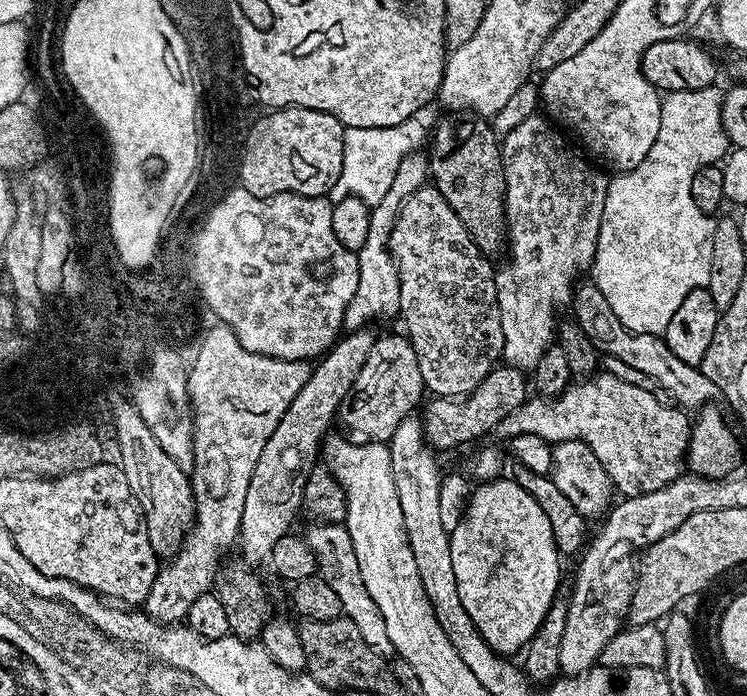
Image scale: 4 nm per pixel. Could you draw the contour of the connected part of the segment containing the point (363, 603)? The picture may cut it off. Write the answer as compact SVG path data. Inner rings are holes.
M316 522L313 528L306 532L306 539L310 550L314 550L318 574L330 587L334 594L338 594L338 602L343 615L348 617L354 626L358 626L358 634L370 650L378 655L388 658L393 655L390 634L386 634L386 621L382 619L382 610L378 610L374 598L370 598L370 590L366 590L366 582L362 582L362 570L358 570L358 554L354 554L354 542L350 542L350 534L343 523L330 524L327 522Z

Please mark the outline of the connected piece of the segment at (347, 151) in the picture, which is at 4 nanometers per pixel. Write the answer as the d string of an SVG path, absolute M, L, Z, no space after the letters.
M420 118L385 128L345 128L342 174L330 190L331 199L338 201L347 196L356 196L370 206L382 202L382 198L386 198L386 190L390 190L390 182L394 182L398 166L402 166L407 156L419 153L425 144L426 128L424 132Z

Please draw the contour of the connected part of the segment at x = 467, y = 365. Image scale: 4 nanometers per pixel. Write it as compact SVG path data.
M434 186L418 189L400 205L388 249L400 279L398 316L404 319L403 331L414 346L414 354L418 354L418 370L422 370L425 389L436 398L468 396L492 373L504 355L493 261L480 251L458 214L450 210L450 202Z

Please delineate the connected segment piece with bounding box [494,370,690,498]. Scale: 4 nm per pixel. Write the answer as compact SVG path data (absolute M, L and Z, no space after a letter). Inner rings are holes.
M600 370L587 378L577 379L555 398L532 399L525 399L514 414L498 422L494 436L507 441L518 434L538 434L538 438L551 445L563 440L586 442L586 446L594 450L594 458L598 458L606 474L610 474L613 489L624 498L649 494L682 475L690 420L679 407L658 402L652 392Z

